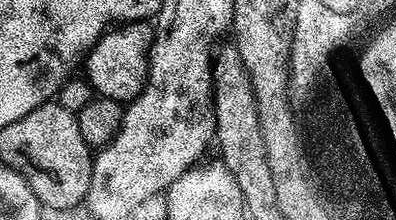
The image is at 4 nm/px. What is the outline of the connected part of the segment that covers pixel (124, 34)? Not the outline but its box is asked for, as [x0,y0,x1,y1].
[86,20,154,103]

